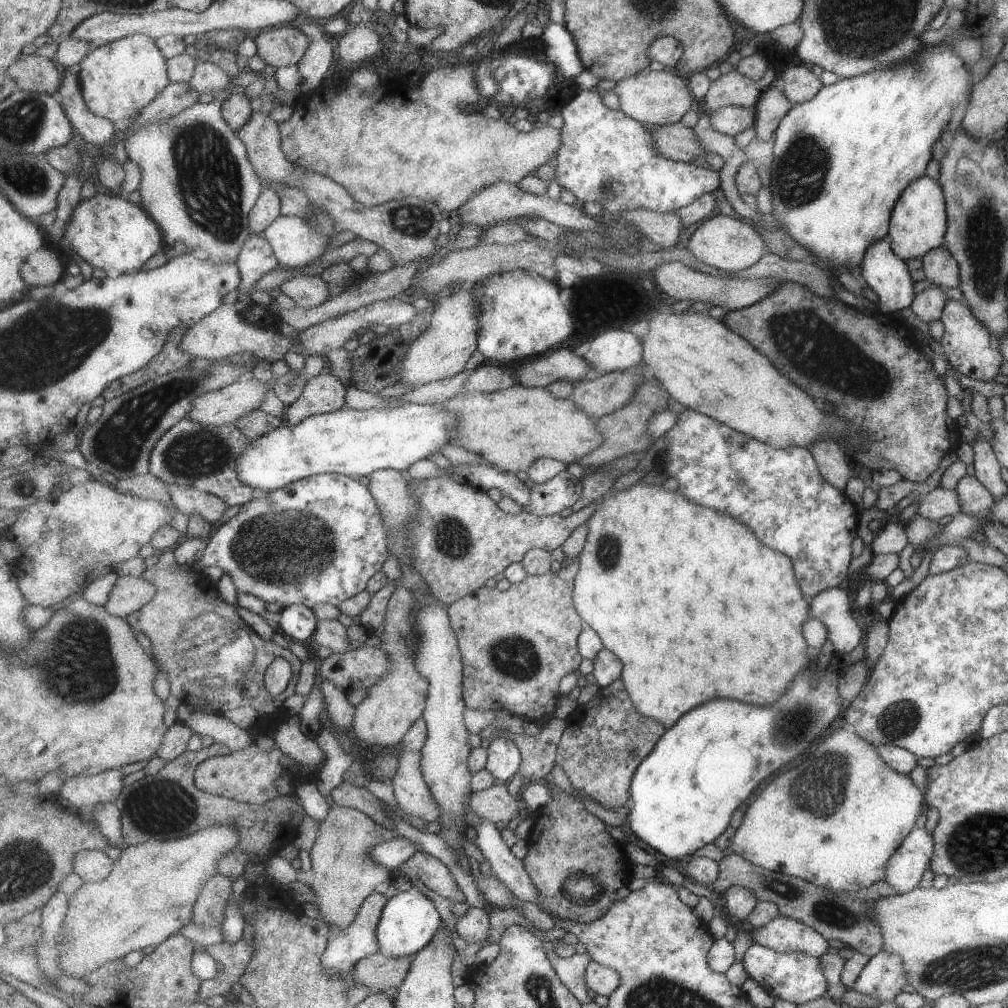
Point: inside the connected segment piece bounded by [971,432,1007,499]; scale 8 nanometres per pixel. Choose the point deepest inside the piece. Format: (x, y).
(986, 467)

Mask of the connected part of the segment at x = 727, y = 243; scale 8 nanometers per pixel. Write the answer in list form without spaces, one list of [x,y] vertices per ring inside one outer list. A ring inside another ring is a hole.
[[[712,214],[703,222],[689,238],[687,248],[697,259],[725,272],[749,268],[765,253],[763,240],[758,232],[739,219],[720,214]]]

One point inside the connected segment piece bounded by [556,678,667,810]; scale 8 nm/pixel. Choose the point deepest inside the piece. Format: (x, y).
(606, 740)

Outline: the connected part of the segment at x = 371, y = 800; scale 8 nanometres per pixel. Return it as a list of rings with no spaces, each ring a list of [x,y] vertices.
[[[341,782],[331,792],[330,797],[335,805],[341,805],[344,807],[351,807],[359,809],[371,815],[380,826],[391,826],[393,824],[393,818],[391,820],[385,820],[385,814],[383,814],[383,804],[379,802],[379,798],[375,797],[369,790],[363,787],[356,787],[355,785],[347,782]]]

